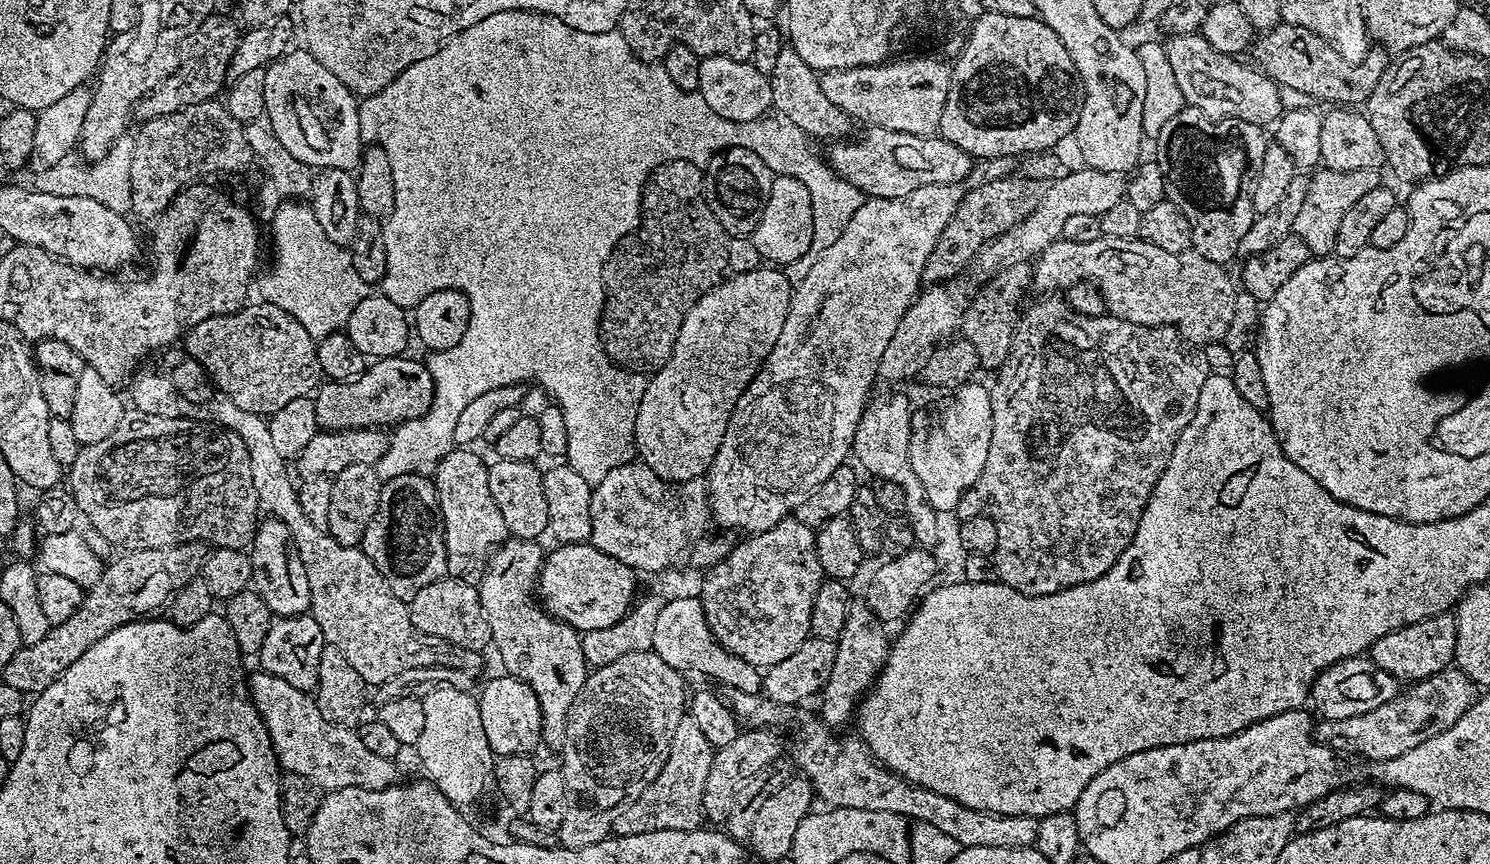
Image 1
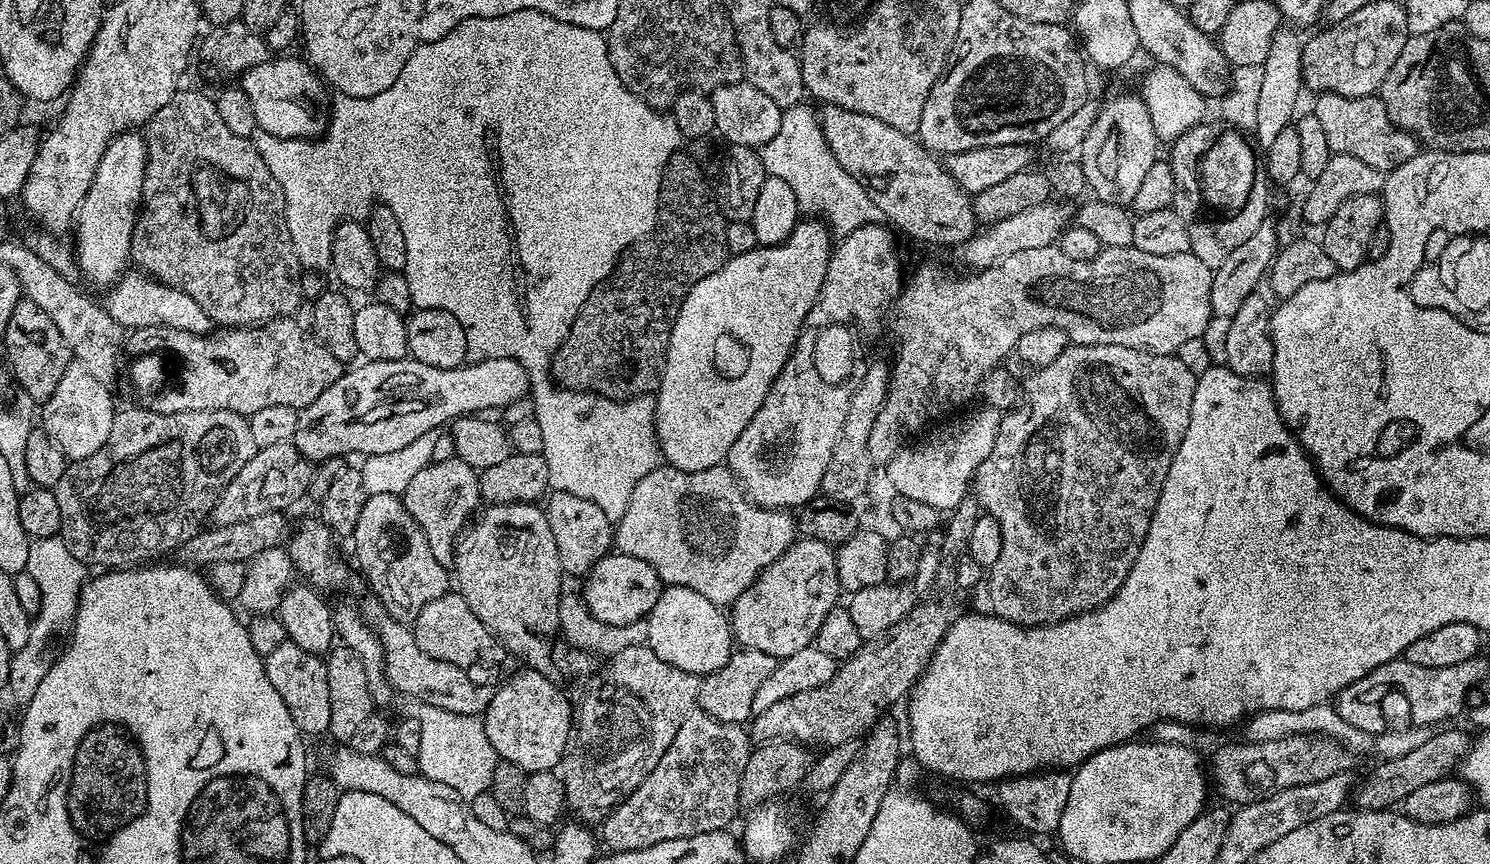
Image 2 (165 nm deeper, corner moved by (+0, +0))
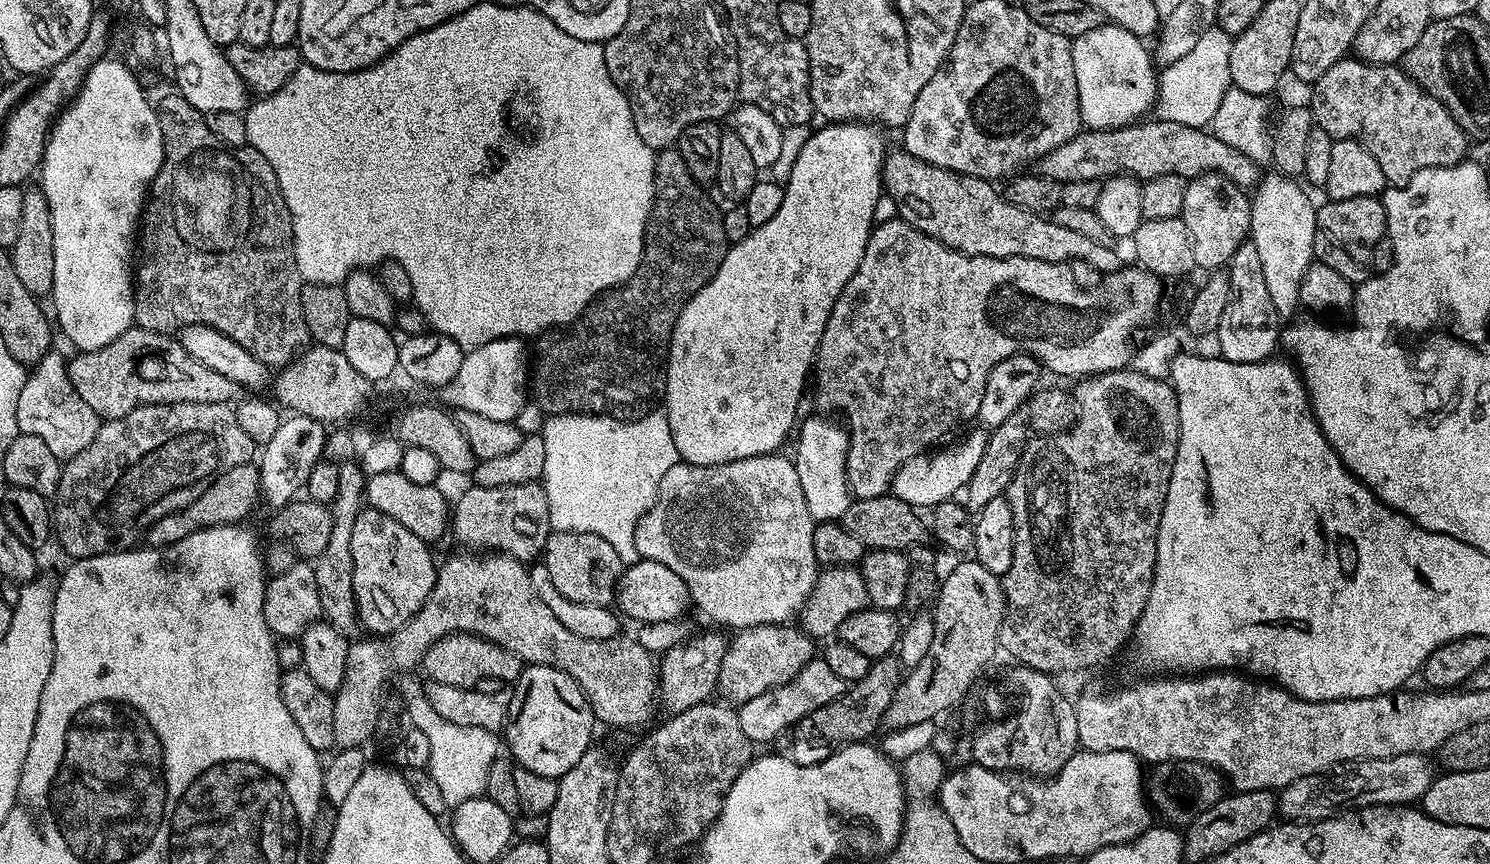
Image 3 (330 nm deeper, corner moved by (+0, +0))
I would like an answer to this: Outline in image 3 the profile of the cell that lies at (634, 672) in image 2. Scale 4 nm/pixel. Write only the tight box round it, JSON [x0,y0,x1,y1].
[658,632,729,714]

